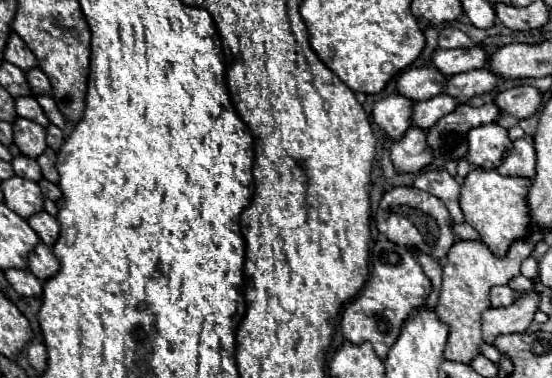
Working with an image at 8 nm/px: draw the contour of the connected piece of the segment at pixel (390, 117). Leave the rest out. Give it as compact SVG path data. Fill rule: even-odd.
M390 94L374 104L372 118L392 140L398 140L412 126L412 106L414 102L410 98L402 94Z

